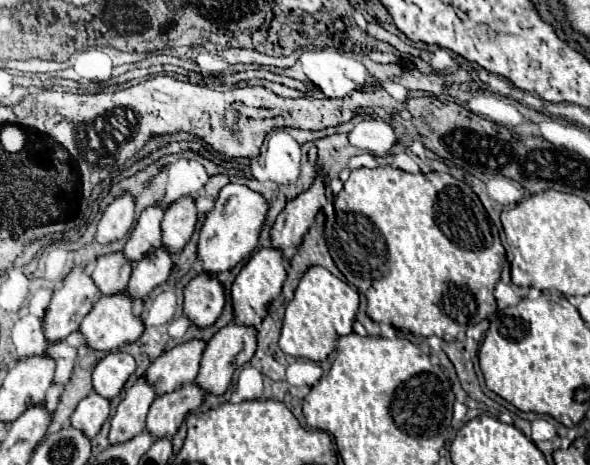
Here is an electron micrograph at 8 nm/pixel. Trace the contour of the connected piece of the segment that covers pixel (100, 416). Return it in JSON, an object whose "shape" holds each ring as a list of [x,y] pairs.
{"shape":[[[91,392],[87,398],[79,402],[77,410],[71,416],[71,424],[83,430],[89,438],[93,438],[101,430],[103,422],[109,418],[109,412],[111,412],[109,400],[97,392]]]}

